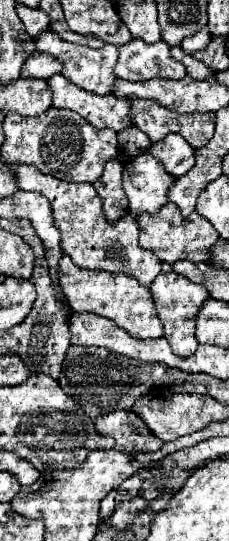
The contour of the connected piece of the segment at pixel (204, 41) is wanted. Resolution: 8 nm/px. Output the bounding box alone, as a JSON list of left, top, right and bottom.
[180,27,212,55]

